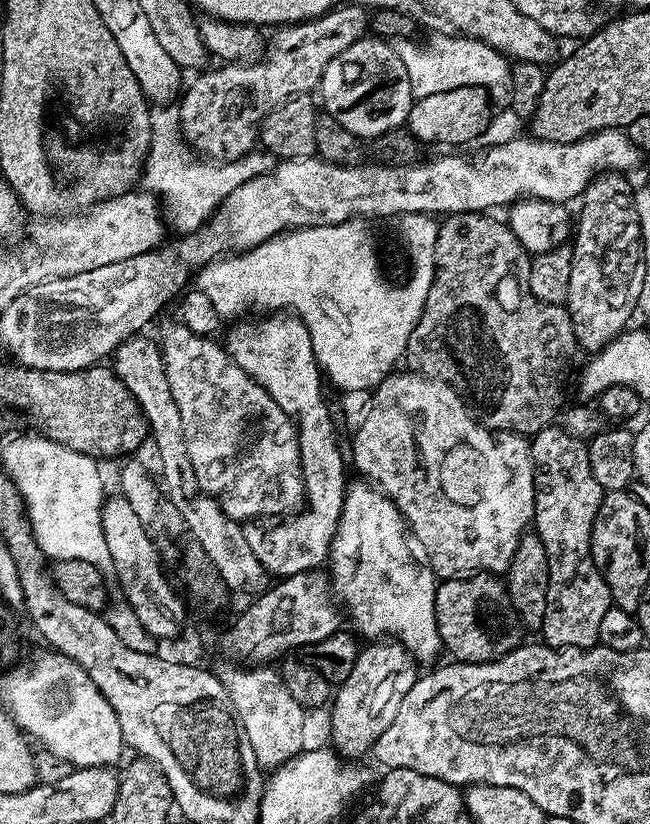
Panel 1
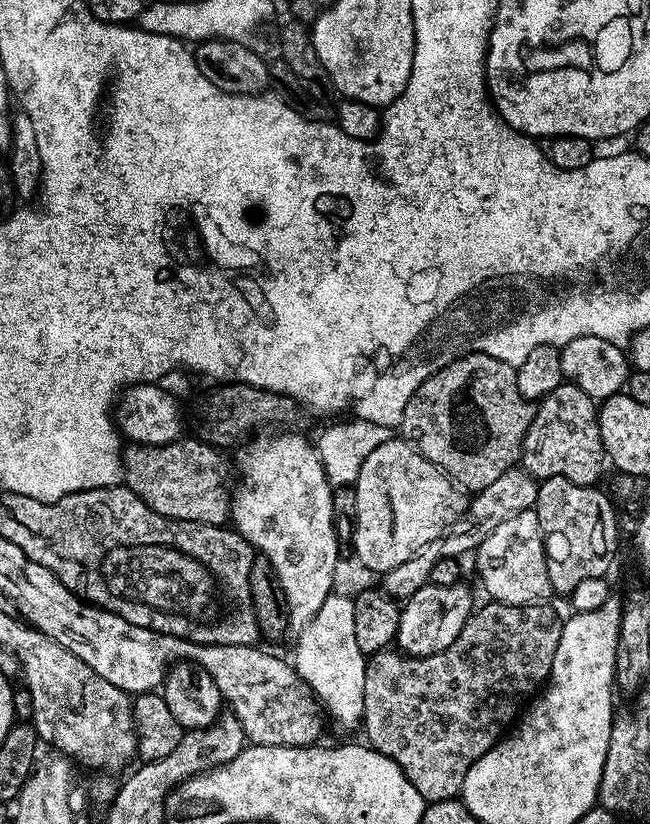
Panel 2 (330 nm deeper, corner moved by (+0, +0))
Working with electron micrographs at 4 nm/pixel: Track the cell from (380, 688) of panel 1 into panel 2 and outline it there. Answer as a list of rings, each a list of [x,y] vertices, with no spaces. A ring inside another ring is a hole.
[[[429,582],[403,601],[395,639],[399,651],[409,656],[422,657],[446,650],[446,646],[458,638],[462,626],[474,611],[472,592],[466,584],[461,582],[452,586],[438,586]]]

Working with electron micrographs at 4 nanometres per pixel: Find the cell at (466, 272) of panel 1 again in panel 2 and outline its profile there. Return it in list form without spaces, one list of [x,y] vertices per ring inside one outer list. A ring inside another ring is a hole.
[[[465,352],[442,370],[438,370],[406,402],[404,417],[398,429],[403,439],[411,442],[434,466],[438,466],[452,477],[461,489],[475,494],[490,482],[506,474],[520,459],[520,443],[534,418],[537,405],[518,394],[516,368],[493,356],[481,352]]]

